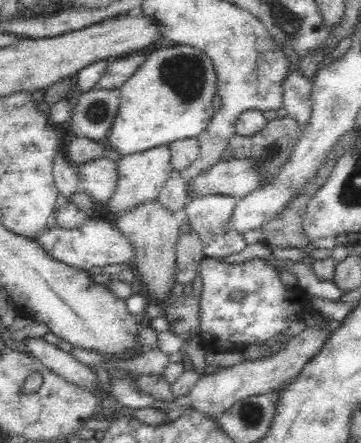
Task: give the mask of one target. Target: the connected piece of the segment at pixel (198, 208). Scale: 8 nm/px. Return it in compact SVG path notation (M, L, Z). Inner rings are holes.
M214 194L199 198L193 198L184 208L187 221L196 231L203 243L203 254L206 258L224 258L233 253L239 253L247 246L244 235L238 233L232 227L232 216L236 207L237 199L229 195Z

